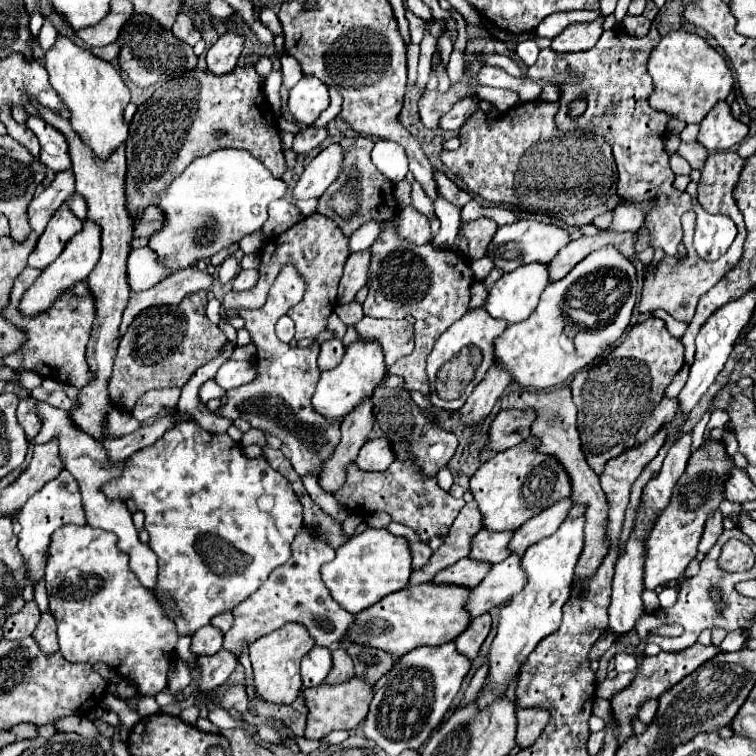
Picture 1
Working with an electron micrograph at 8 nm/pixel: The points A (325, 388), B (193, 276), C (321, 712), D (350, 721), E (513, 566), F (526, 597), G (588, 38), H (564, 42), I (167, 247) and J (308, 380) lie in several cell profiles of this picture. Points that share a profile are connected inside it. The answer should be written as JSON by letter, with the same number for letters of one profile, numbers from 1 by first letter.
{"A":1,"B":2,"C":3,"D":3,"E":4,"F":5,"G":6,"H":6,"I":7,"J":8}

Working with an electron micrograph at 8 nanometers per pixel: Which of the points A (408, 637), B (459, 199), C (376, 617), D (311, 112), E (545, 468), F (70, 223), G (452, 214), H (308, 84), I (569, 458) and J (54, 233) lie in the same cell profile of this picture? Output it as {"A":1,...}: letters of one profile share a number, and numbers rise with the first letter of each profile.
{"A":1,"B":2,"C":1,"D":3,"E":4,"F":5,"G":6,"H":3,"I":7,"J":5}

